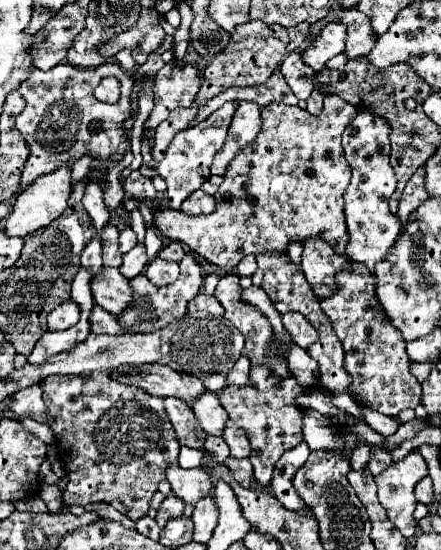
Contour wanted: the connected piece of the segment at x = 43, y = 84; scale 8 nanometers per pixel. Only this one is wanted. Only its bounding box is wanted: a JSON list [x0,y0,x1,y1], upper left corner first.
[16,64,134,186]

